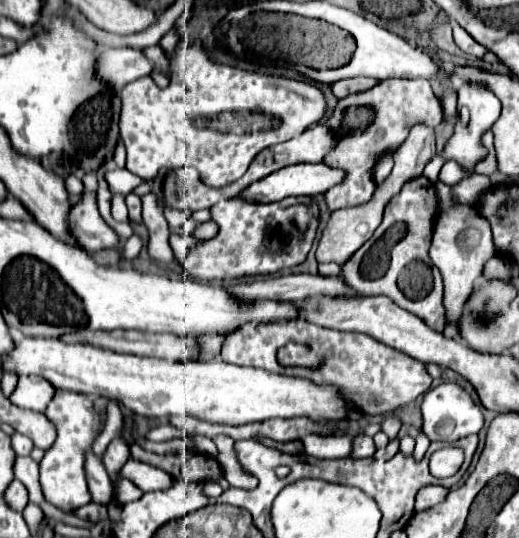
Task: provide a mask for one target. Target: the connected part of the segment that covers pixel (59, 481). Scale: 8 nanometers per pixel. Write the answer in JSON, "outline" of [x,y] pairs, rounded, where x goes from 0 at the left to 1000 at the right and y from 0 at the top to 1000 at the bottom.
{"outline":[[[110,727],[94,749],[87,771],[110,790],[110,820],[79,853],[79,905],[83,920],[94,935],[114,942],[125,954],[141,954],[145,946],[168,939],[175,931],[168,894],[164,894],[164,838],[175,831],[183,816],[187,768],[179,760],[179,745],[168,734],[141,727]]]}

